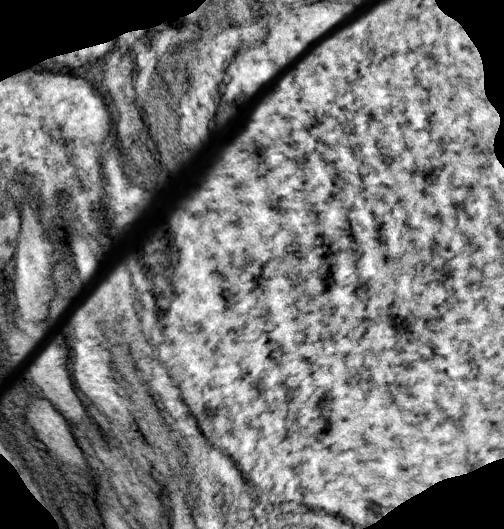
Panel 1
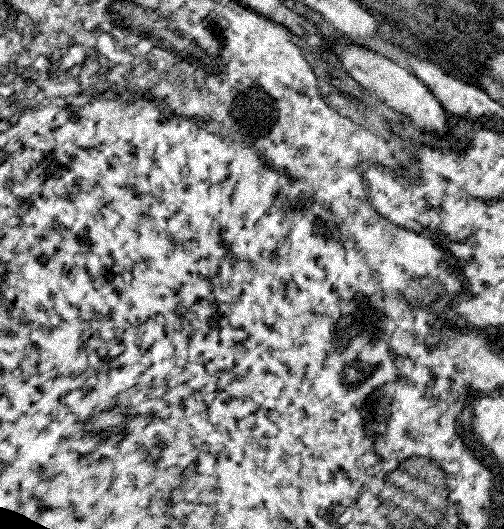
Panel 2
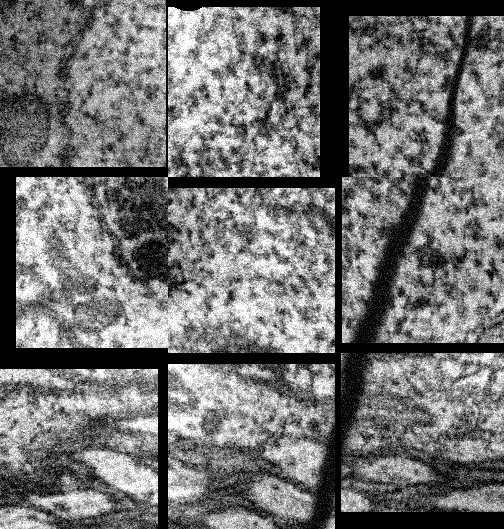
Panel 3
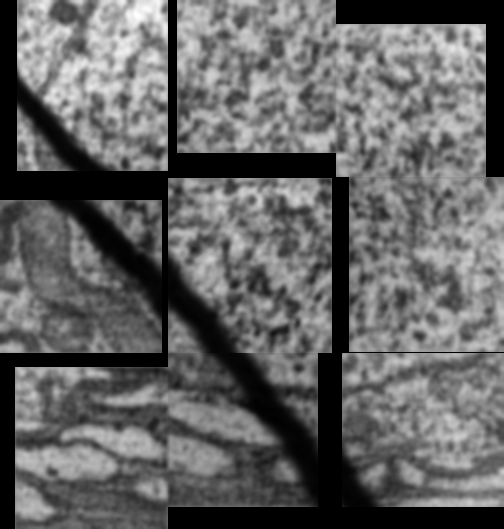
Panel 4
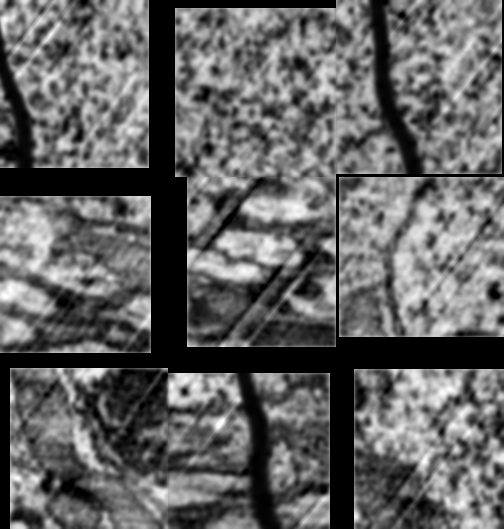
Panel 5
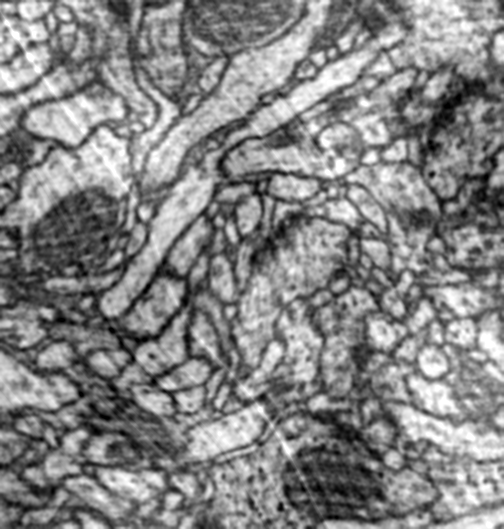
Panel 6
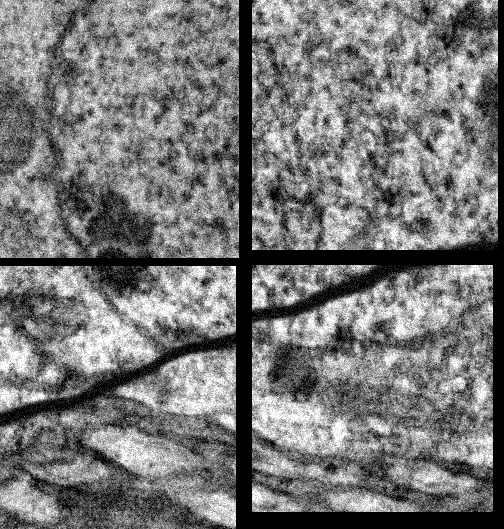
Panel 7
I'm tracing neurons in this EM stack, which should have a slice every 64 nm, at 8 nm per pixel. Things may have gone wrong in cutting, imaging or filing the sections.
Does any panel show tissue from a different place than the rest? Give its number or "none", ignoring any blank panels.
6

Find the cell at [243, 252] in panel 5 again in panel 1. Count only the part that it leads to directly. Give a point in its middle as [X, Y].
[34, 286]

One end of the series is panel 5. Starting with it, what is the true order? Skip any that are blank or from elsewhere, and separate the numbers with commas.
5, 4, 1, 3, 7, 2

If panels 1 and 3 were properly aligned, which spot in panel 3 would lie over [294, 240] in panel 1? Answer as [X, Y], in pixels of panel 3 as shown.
[284, 238]

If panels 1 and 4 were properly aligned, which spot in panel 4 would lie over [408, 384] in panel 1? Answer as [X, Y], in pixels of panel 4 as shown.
[444, 192]

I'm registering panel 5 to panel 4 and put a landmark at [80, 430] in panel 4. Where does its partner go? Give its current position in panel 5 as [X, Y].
[245, 242]

